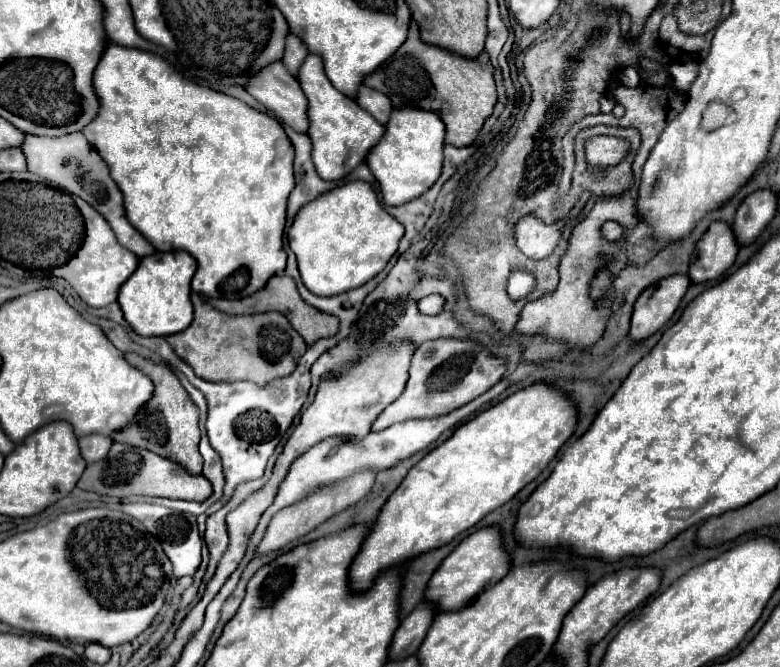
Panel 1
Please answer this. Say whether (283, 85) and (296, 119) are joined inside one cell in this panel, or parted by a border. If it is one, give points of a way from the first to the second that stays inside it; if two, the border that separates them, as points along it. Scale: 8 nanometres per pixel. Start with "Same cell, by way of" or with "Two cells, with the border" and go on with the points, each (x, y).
Same cell, by way of (300, 111)

